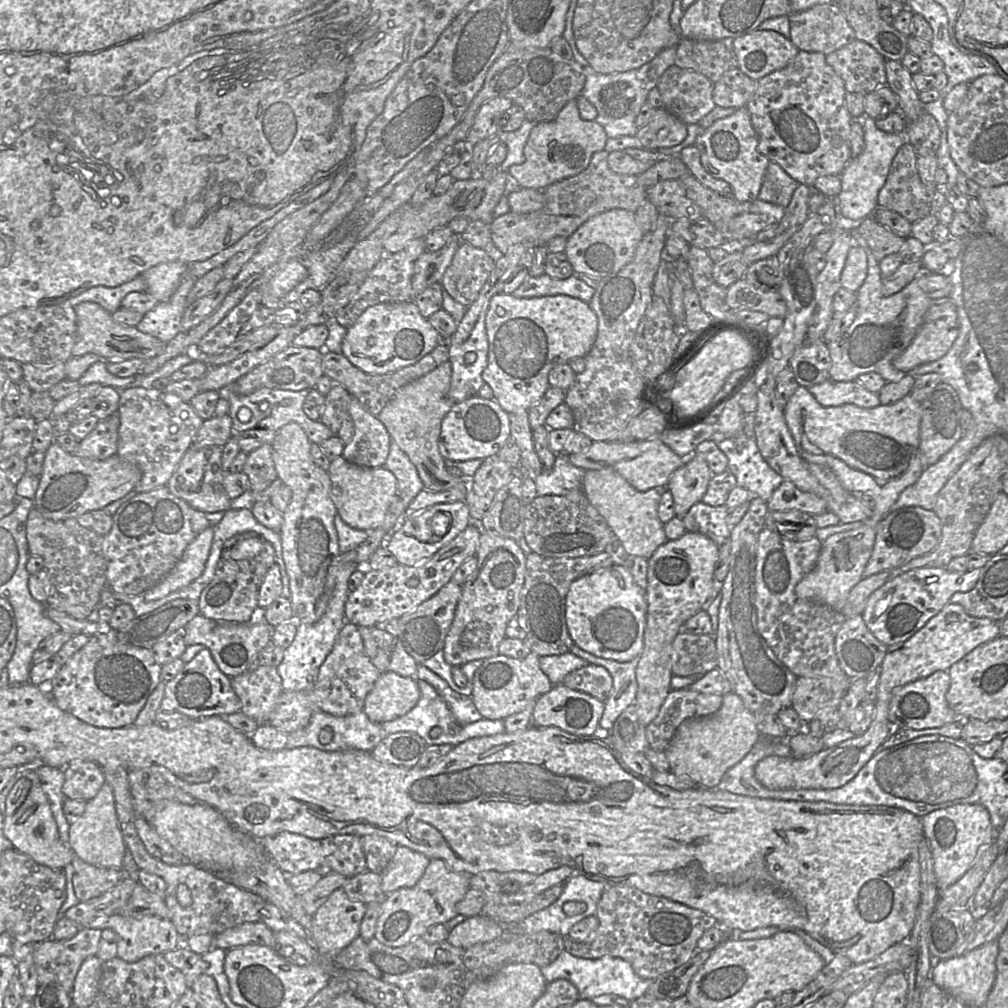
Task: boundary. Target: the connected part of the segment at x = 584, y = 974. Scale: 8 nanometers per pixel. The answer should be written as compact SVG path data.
M563 950L554 962L540 969L547 983L558 979L569 980L578 989L580 999L591 1000L603 994L615 994L631 1002L645 995L650 984L650 980L643 979L634 972L629 962L612 956L586 959Z

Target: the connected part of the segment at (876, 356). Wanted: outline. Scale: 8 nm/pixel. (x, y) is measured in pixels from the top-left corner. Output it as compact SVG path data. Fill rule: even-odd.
M852 225L854 245L863 247L867 254L868 271L864 283L856 292L857 315L853 323L835 340L826 343L831 358L829 378L834 381L853 381L861 374L876 372L886 382L899 381L906 373L896 369L893 360L898 357L916 336L924 315L932 303L918 284L918 276L899 292L885 296L879 262L865 239Z

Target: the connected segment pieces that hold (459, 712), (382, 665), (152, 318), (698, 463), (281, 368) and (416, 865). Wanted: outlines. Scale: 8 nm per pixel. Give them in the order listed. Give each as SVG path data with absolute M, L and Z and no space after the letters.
M424 664L418 665L416 679L425 680L436 689L438 694L446 701L457 723L461 726L482 719L482 715L477 710L471 696L466 696L453 690L444 679Z
M378 626L359 627L365 653L380 673L389 671L391 655L398 640Z
M186 276L181 280L175 293L166 302L158 302L150 311L143 315L136 328L152 335L167 344L181 332L181 319L187 305L187 295L198 280Z
M695 452L673 472L666 488L673 496L676 516L683 517L693 505L702 501L712 475L707 462Z
M290 345L268 361L239 377L232 384L233 391L238 395L246 396L262 387L292 391L312 389L316 386L319 378L324 375L322 370L323 352L324 350L321 349Z
M398 846L387 869L382 874L382 890L386 895L401 888L415 886L423 877L430 859L405 846Z

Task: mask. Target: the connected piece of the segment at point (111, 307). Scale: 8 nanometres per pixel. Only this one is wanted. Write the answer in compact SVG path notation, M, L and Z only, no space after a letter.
M142 276L123 283L117 287L96 286L80 294L68 298L64 304L75 308L82 302L95 302L109 313L114 313L121 307L122 299L131 292L146 292L147 285Z

